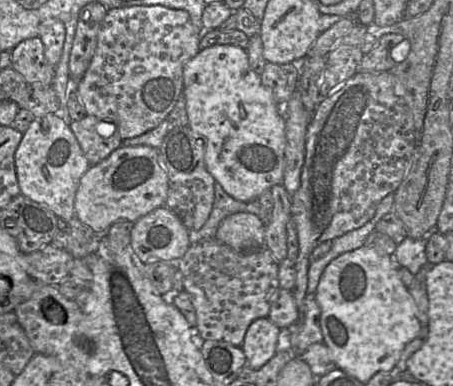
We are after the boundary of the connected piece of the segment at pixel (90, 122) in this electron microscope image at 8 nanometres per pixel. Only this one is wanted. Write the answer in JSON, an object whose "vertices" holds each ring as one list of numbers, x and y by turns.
{"vertices":[[86,115,83,119,72,121,69,124,91,165,107,158,122,145,123,141,118,132,107,138,102,137,96,129,99,121,100,119,95,116]]}

